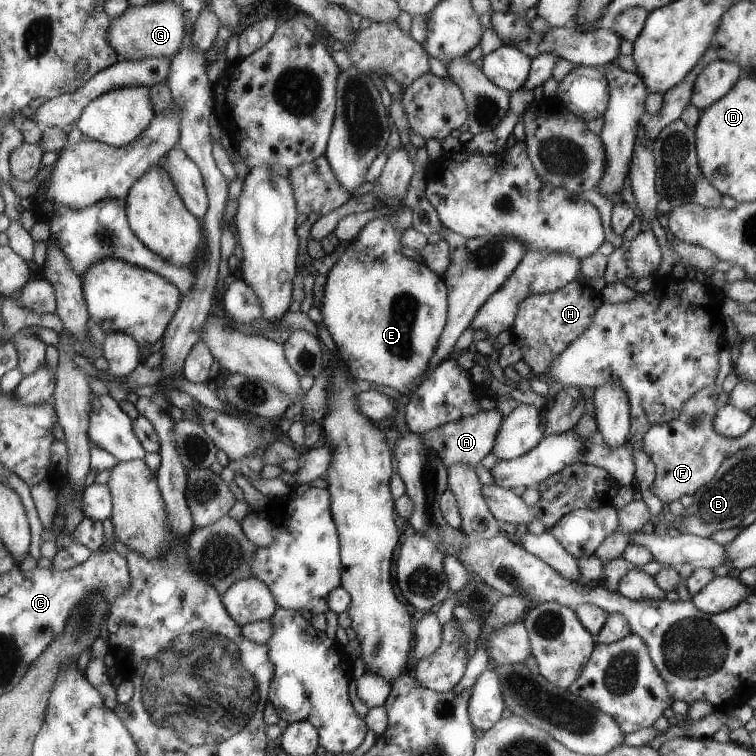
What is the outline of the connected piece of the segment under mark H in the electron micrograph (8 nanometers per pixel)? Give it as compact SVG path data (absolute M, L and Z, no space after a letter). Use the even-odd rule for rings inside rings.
M583 280L570 281L551 293L530 295L519 302L518 316L514 328L510 330L513 334L512 343L518 345L522 360L535 375L548 374L556 358L560 358L567 346L588 330L602 304L601 291L594 290Z

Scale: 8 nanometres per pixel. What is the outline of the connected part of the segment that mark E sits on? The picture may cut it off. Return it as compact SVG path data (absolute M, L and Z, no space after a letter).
M393 211L389 216L373 218L365 224L363 229L359 232L359 235L354 241L351 241L346 252L344 252L340 258L336 261L334 266L330 269L326 275L327 281L324 286L324 290L318 296L322 296L321 306L318 307L322 314L323 324L326 325L328 332L330 332L337 350L341 354L341 358L350 373L354 378L360 378L360 380L368 380L373 384L382 384L384 386L390 386L394 390L398 390L400 393L404 393L411 383L420 377L428 368L431 358L435 354L435 350L440 346L440 340L442 338L443 330L447 326L448 322L448 303L450 291L446 290L447 285L442 282L440 276L436 276L435 271L431 269L426 263L421 263L410 259L410 257L402 256L402 246L400 244L400 234L403 231L396 230L392 224L390 224L390 216L395 214Z

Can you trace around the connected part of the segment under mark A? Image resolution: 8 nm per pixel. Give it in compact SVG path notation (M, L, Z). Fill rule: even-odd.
M482 409L479 413L469 417L447 422L442 426L429 430L418 435L423 439L423 445L432 449L439 455L446 465L447 470L458 463L468 463L474 467L481 463L485 455L491 452L495 445L495 436L499 432L499 426L502 425L504 416L497 409Z

